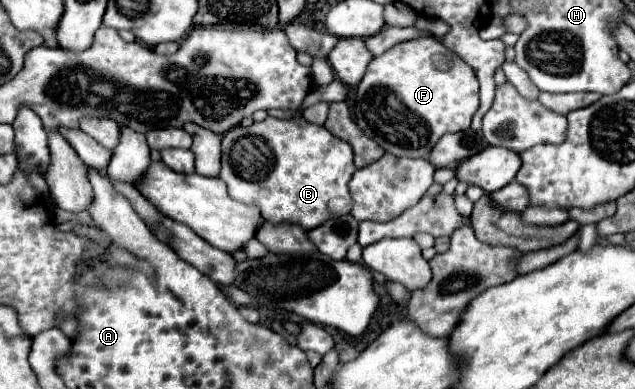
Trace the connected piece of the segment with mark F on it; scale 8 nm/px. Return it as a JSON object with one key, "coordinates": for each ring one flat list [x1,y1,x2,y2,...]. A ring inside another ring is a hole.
{"coordinates":[[417,38,395,44,389,52,375,56,363,80,357,84,355,122,381,148,395,156,427,158,437,140,447,132,469,130,471,118,479,108,479,82,469,64,445,48,437,38]]}

